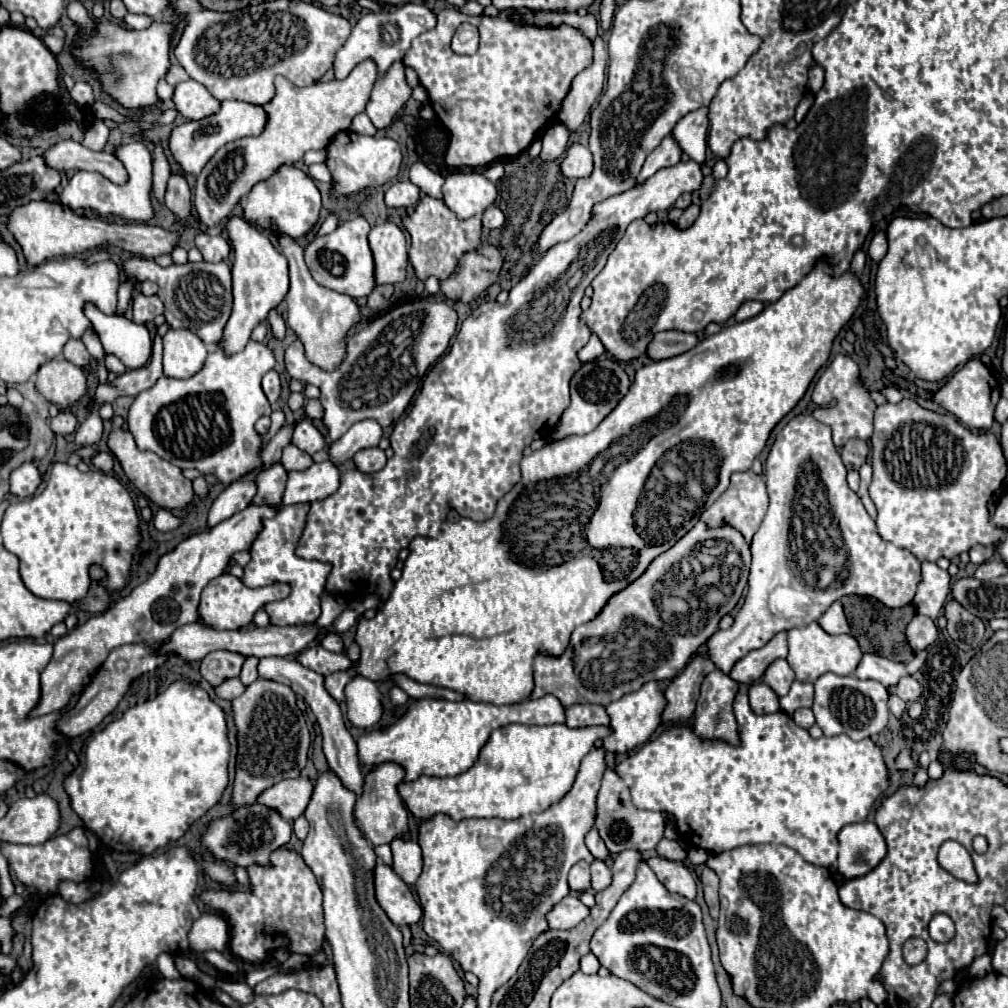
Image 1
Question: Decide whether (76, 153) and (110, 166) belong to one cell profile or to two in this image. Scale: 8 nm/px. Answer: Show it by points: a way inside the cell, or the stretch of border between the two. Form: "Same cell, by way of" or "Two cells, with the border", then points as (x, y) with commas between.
Same cell, by way of (93, 161)

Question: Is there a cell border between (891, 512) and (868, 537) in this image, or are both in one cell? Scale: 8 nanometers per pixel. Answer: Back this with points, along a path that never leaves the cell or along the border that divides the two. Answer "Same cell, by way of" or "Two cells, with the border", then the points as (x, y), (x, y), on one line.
Two cells, with the border (876, 520), (879, 535), (885, 541), (889, 541), (889, 543), (893, 543), (893, 545), (901, 549), (907, 549), (922, 564)

